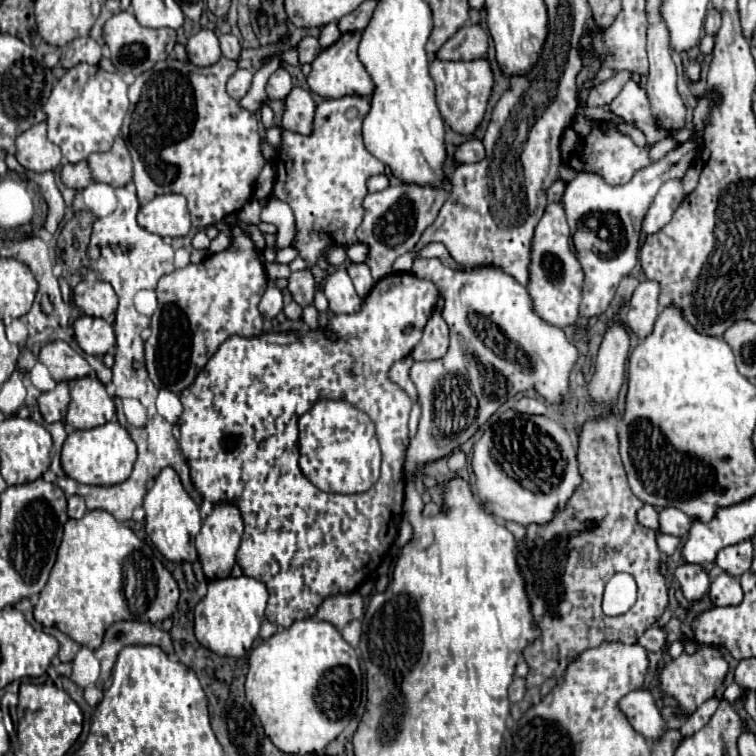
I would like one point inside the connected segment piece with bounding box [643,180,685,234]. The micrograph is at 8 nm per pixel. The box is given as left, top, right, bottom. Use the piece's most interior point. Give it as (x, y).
(670, 195)

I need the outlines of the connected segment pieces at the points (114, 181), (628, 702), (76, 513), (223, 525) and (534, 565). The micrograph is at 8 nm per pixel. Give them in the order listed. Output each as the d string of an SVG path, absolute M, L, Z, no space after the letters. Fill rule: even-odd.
M117 138L109 152L97 152L87 158L95 182L105 182L115 188L125 186L133 178L133 164L123 138Z
M633 690L619 700L619 710L629 724L647 740L657 740L665 732L665 722L647 690Z
M69 496L69 508L67 508L69 518L81 518L85 512L87 512L85 500L81 496Z
M215 504L209 518L205 518L201 532L195 538L195 548L199 554L199 560L203 564L203 574L207 580L219 580L227 578L231 574L231 568L235 566L235 554L239 550L243 536L243 520L233 504Z
M613 410L583 422L577 462L581 484L565 508L545 524L529 524L525 538L517 542L517 564L525 580L535 626L541 634L523 650L523 658L529 666L525 678L527 692L513 708L515 720L519 720L531 704L539 702L541 684L551 676L563 676L567 664L573 662L577 654L601 642L635 644L647 628L655 626L669 602L665 576L659 572L661 552L657 548L657 532L641 526L635 518L643 502L627 484L619 456L617 416ZM617 572L633 574L639 596L627 614L609 618L601 610L601 596L605 582Z

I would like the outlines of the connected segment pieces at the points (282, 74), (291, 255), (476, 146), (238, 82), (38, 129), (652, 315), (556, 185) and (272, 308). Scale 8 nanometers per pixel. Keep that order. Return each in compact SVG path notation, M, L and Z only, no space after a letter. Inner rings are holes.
M277 68L269 82L267 82L267 96L269 100L277 100L277 98L287 98L287 94L291 92L293 84L291 84L291 76L285 68Z
M287 246L283 250L277 250L277 262L279 264L291 264L299 256L299 250L295 246Z
M475 138L463 142L463 144L457 148L457 152L455 152L455 160L457 160L459 164L473 164L473 162L479 162L479 160L483 160L483 158L485 158L485 148L483 148L483 144L481 144L479 140L475 140Z
M239 68L239 70L229 78L229 82L227 82L227 92L229 92L229 96L235 98L235 100L241 100L241 98L249 92L251 78L253 78L253 74L251 74L249 70L241 70L241 68Z
M45 122L35 124L17 136L15 158L25 170L33 170L33 172L55 170L63 160L61 150L47 138Z
M643 280L637 290L633 292L629 300L629 312L627 312L627 326L637 334L639 340L651 334L653 324L659 316L659 282L655 280Z
M563 180L553 182L553 184L547 188L547 200L549 200L549 202L559 202L563 190L565 190L565 182L563 182Z
M269 286L265 290L265 294L263 294L263 298L261 298L259 310L261 310L265 322L275 318L283 310L283 294L281 294L281 290L275 288L275 286Z

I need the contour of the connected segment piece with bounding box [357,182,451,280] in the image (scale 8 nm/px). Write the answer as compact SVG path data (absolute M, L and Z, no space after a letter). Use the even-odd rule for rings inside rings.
M443 182L439 188L397 184L365 196L365 202L363 202L365 216L361 226L357 228L357 240L369 248L365 262L371 268L371 274L375 280L389 276L393 262L417 244L417 238L423 234L423 230L435 222L449 194L451 194L451 182Z

